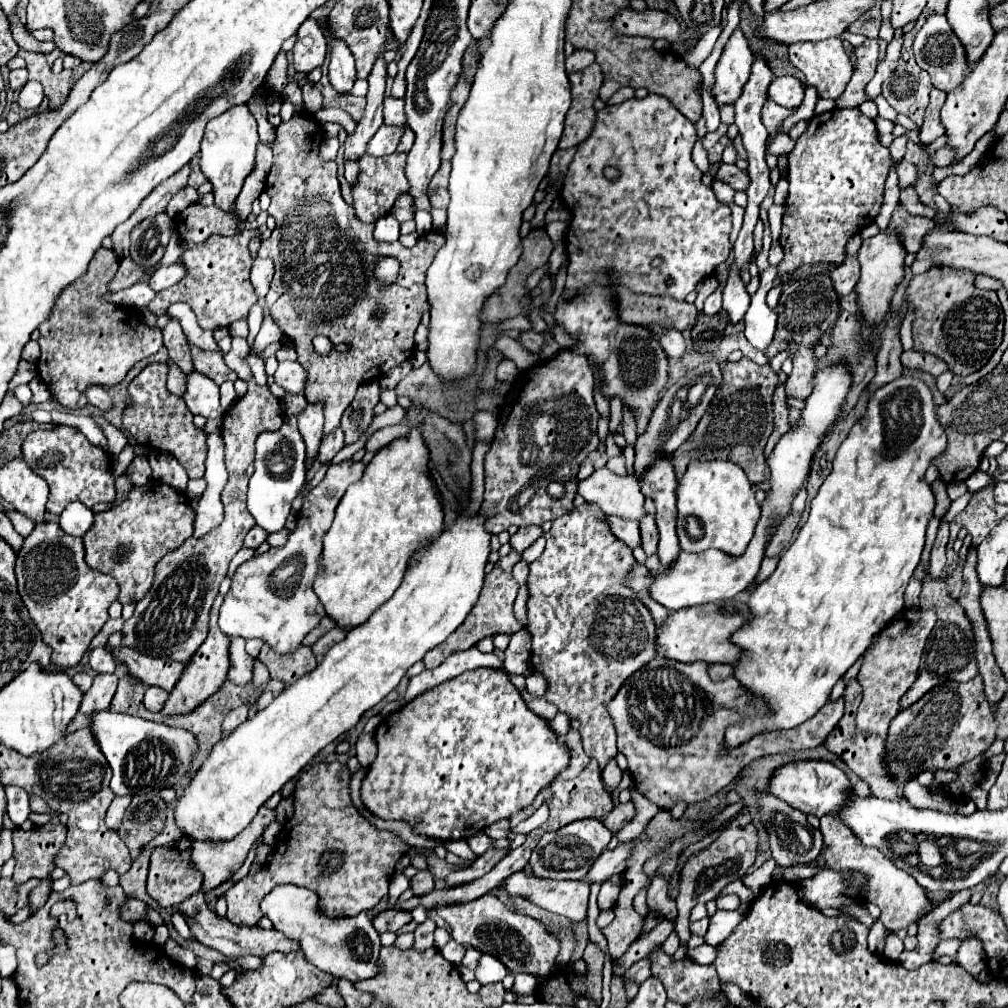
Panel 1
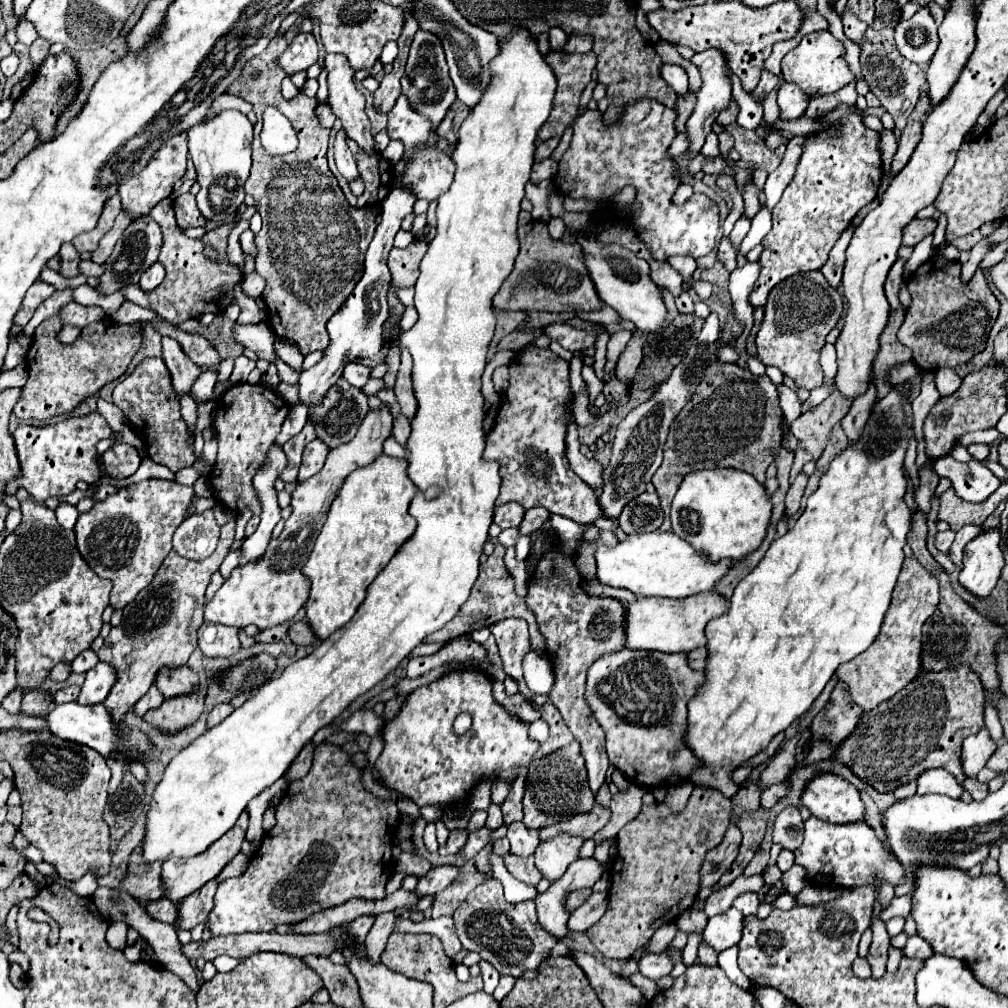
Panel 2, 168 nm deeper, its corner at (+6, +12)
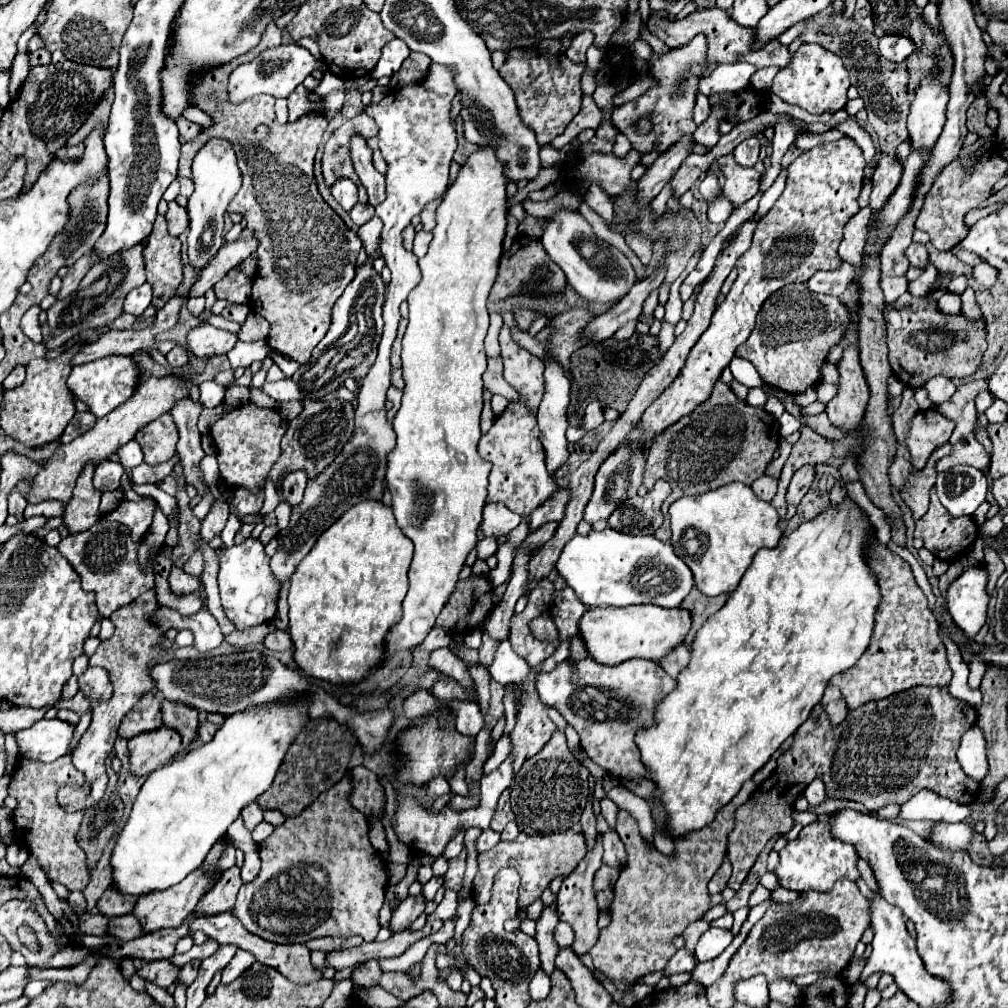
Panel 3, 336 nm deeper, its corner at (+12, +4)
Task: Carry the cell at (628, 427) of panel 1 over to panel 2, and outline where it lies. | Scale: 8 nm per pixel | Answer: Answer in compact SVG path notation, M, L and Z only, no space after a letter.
M643 332L640 340L630 340L626 350L620 354L620 360L618 360L618 366L616 366L616 378L630 390L632 386L632 380L636 376L636 370L642 362L642 342L644 338L647 338L648 333Z

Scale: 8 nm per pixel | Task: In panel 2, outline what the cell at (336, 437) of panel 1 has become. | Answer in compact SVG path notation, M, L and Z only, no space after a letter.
M318 438L318 440L312 440L312 442L304 448L302 466L300 466L300 472L298 472L298 480L302 482L302 480L314 476L316 472L320 472L320 468L324 466L326 454L328 454L328 446L326 446L320 438Z

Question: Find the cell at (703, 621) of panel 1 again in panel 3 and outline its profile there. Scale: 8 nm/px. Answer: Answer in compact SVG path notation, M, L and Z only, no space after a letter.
M626 606L626 608L590 608L582 614L578 628L586 644L588 656L600 664L616 666L624 660L646 658L658 660L666 656L676 644L680 644L690 630L690 612L680 608L660 608L660 606Z

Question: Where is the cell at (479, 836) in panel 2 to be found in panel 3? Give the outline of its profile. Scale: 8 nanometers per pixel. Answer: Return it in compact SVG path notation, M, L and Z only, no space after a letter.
M445 876L437 878L433 877L428 883L423 885L422 894L426 900L426 902L430 902L434 899L438 889L445 882Z

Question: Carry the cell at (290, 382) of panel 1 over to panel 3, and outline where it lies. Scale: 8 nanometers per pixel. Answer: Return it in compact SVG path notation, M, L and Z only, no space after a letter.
M202 324L192 328L186 334L186 348L188 352L192 352L194 356L208 356L208 354L226 354L234 344L236 344L236 336L214 328L210 324Z

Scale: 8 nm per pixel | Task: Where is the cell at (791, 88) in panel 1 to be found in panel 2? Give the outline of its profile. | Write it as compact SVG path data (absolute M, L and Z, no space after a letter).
M782 82L782 86L778 88L778 106L782 120L800 118L808 108L808 96L796 84Z

